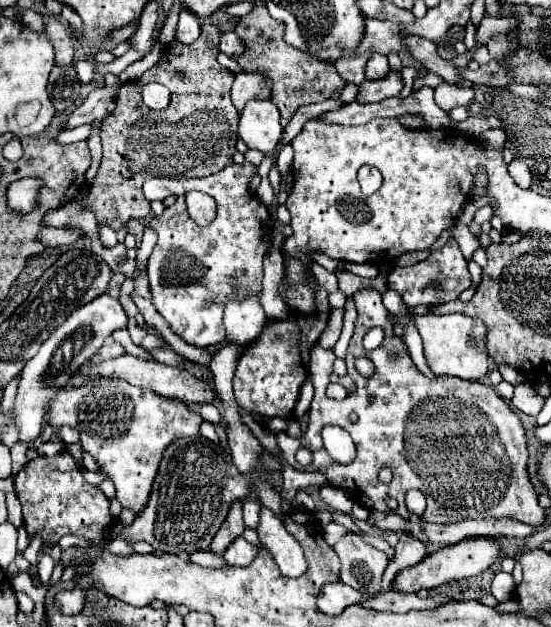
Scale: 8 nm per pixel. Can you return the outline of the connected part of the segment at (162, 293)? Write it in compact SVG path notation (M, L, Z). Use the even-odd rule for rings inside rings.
M246 161L244 165L230 165L222 169L220 173L214 173L204 179L168 179L168 177L152 177L144 183L144 195L146 197L166 197L166 195L178 195L176 203L172 207L166 207L162 215L154 217L148 227L158 233L158 241L154 245L154 251L148 259L148 281L150 281L150 291L152 291L152 301L156 311L168 321L170 329L180 335L186 343L194 347L210 347L210 345L220 345L226 341L226 329L224 329L223 312L228 299L242 299L246 291L258 293L262 289L263 260L266 251L272 245L272 219L262 201L258 201L250 189L248 181L250 175L254 173L254 167ZM188 191L204 191L210 197L214 197L218 205L216 219L200 227L196 225L188 211L186 211L186 193ZM232 287L240 287L236 295L232 295ZM204 301L210 305L204 307Z

